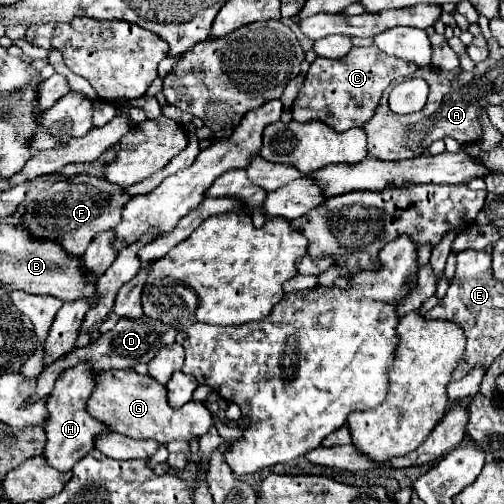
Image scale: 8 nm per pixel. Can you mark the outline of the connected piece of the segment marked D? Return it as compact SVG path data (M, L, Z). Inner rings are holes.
M144 316L142 320L124 320L124 318L120 318L118 324L116 324L110 332L106 332L106 334L102 334L98 340L90 342L88 348L86 348L86 346L84 346L84 348L74 348L72 354L62 356L62 358L58 358L56 362L44 366L42 374L38 376L38 386L36 386L36 394L32 396L32 400L50 396L50 392L52 392L56 380L60 378L60 374L62 374L66 368L76 366L76 364L82 362L82 360L88 360L88 362L92 364L94 372L98 372L98 370L108 370L108 368L134 368L134 366L140 364L140 362L146 362L146 364L148 364L148 362L158 354L160 346L168 346L168 344L174 342L176 334L178 334L178 330L176 330L174 326L170 326L170 324L160 324L160 320L152 320L152 318L148 318L148 316Z

